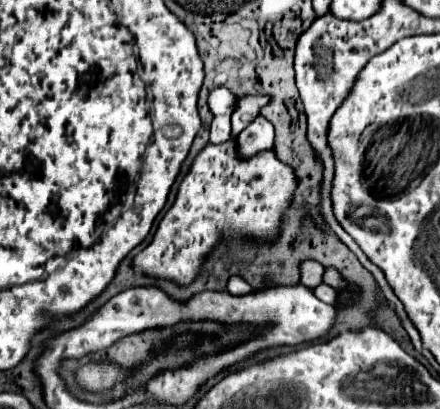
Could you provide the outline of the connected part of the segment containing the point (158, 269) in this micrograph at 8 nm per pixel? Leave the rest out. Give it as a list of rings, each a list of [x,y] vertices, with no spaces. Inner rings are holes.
[[[236,139],[222,145],[206,145],[194,159],[190,173],[180,183],[170,211],[162,217],[152,243],[134,257],[132,267],[154,279],[170,279],[178,285],[190,285],[198,275],[206,255],[222,237],[274,239],[280,229],[282,211],[288,209],[296,189],[296,175],[280,163],[274,151],[242,163],[234,155]]]

